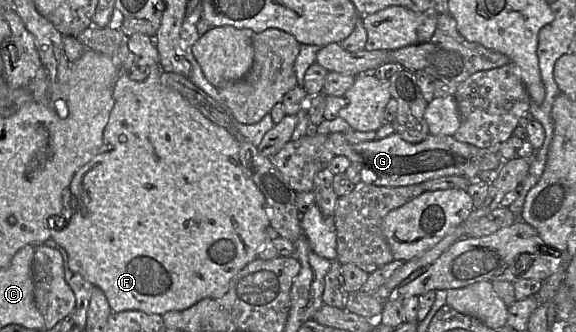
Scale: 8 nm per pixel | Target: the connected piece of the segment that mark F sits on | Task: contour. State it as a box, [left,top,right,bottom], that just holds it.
[51,65,270,315]

